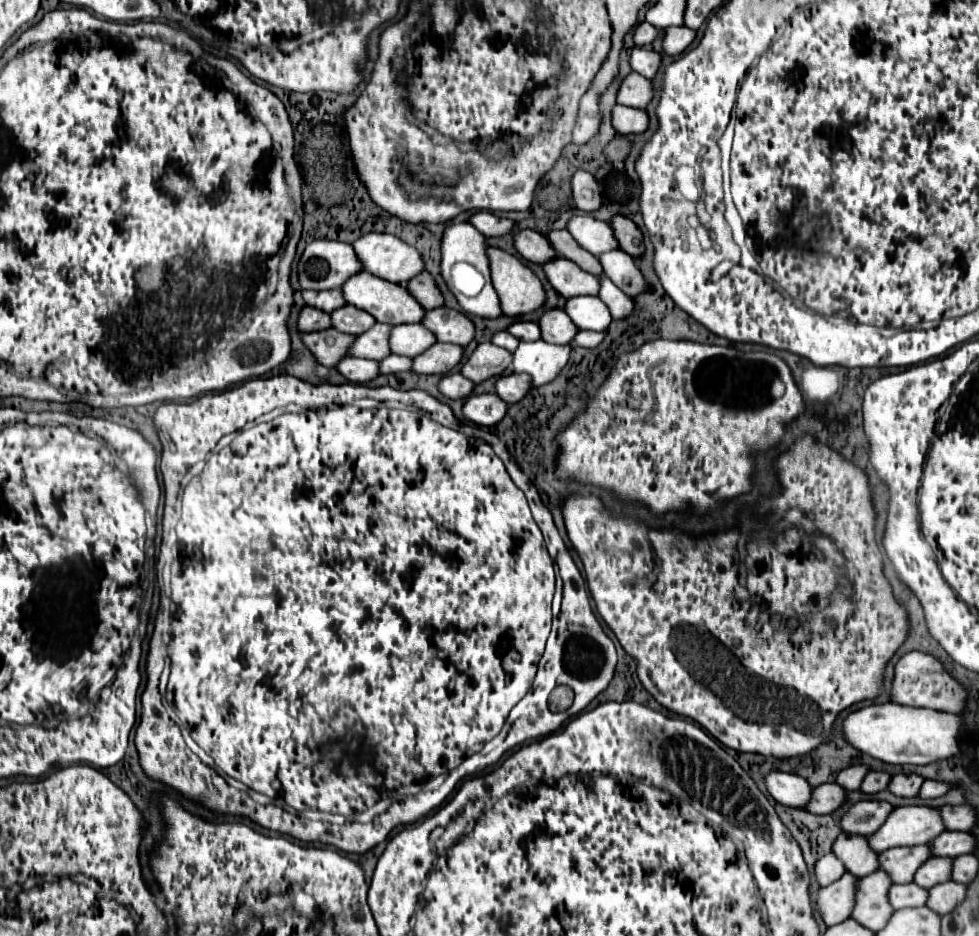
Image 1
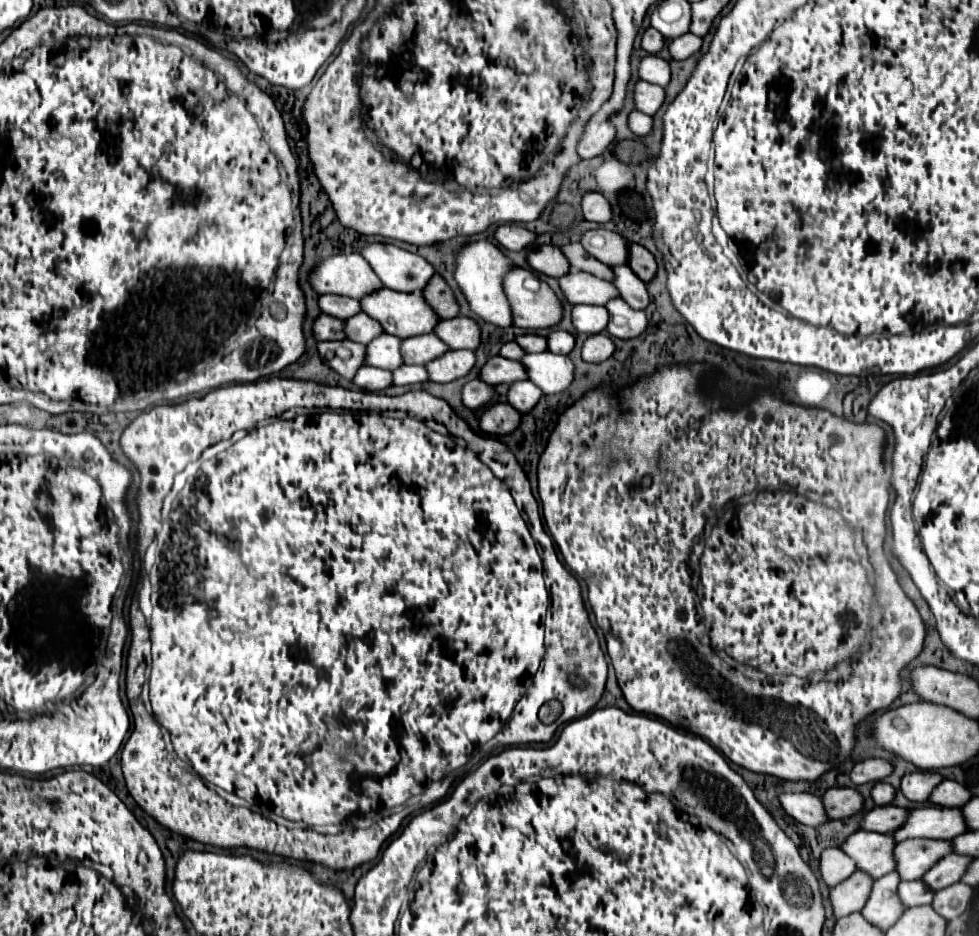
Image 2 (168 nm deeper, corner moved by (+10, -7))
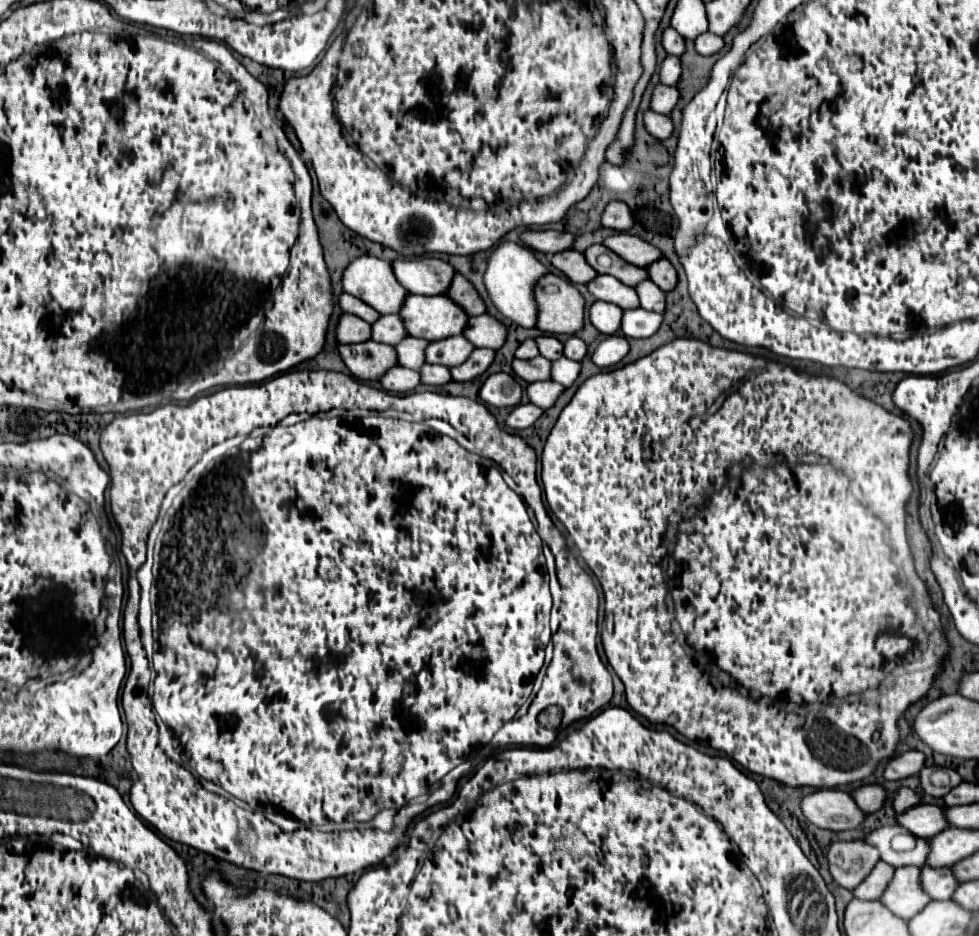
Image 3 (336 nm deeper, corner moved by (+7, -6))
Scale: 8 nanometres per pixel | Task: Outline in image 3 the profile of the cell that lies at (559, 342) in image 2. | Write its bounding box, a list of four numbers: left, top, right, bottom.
[563,337,587,361]

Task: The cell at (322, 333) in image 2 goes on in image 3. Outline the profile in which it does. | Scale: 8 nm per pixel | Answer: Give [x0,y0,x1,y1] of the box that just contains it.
[337,315,371,343]

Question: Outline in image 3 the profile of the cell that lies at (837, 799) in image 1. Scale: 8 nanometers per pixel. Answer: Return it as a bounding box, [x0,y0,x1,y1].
[853,785,887,813]

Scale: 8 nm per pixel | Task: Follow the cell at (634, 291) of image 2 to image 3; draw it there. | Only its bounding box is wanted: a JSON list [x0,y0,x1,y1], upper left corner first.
[635,281,665,313]

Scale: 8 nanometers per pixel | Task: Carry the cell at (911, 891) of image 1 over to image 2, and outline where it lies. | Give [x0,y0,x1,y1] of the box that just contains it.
[898,880,934,908]

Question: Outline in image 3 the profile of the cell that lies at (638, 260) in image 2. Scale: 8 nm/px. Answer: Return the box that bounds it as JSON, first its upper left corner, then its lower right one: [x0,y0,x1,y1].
[647,257,677,293]

